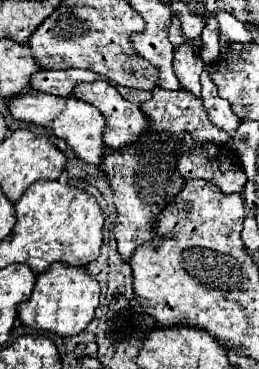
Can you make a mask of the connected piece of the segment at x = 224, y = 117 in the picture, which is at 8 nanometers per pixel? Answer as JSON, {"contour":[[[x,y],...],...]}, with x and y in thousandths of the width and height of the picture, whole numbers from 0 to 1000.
{"contour":[[[799,190],[776,201],[776,233],[784,233],[776,266],[784,266],[784,282],[792,282],[792,293],[799,293],[799,314],[815,314],[815,331],[822,331],[838,347],[861,347],[892,374],[907,374],[931,325],[900,309],[884,276],[846,266],[838,238],[830,238],[830,228],[815,222],[815,206],[807,206]]]}

